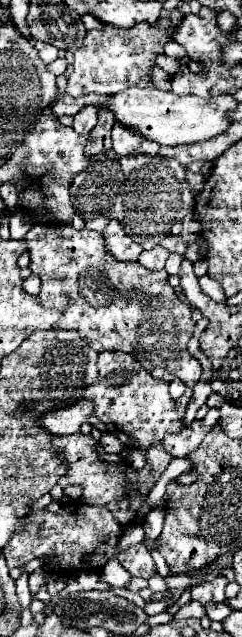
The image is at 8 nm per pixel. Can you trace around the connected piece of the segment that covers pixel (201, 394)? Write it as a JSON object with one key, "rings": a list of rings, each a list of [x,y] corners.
{"rings":[[[200,380],[199,382],[197,382],[197,383],[195,384],[195,386],[194,386],[194,388],[193,388],[193,395],[192,395],[191,399],[190,399],[190,401],[193,399],[193,400],[197,403],[197,406],[200,405],[200,407],[197,407],[197,409],[199,410],[199,409],[202,407],[202,405],[204,405],[204,404],[206,403],[206,401],[207,401],[208,397],[211,395],[211,393],[212,393],[211,383],[210,383],[209,381]]]}

